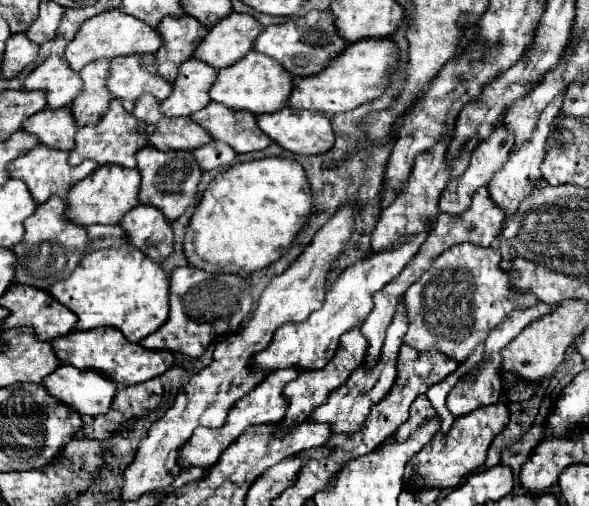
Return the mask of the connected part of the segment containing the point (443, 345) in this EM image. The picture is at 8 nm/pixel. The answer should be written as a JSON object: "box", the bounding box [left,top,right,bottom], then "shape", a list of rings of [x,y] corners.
{"box":[404,244,538,362],"shape":[[[458,244],[452,250],[446,250],[436,258],[436,262],[424,272],[424,276],[408,288],[404,294],[404,306],[408,314],[408,332],[404,336],[404,344],[416,350],[430,350],[436,348],[448,358],[456,362],[464,362],[478,344],[482,344],[488,334],[502,324],[514,310],[526,310],[534,306],[538,300],[534,294],[520,294],[514,292],[508,284],[508,274],[500,270],[500,252],[496,248],[478,248],[472,244]]]}

